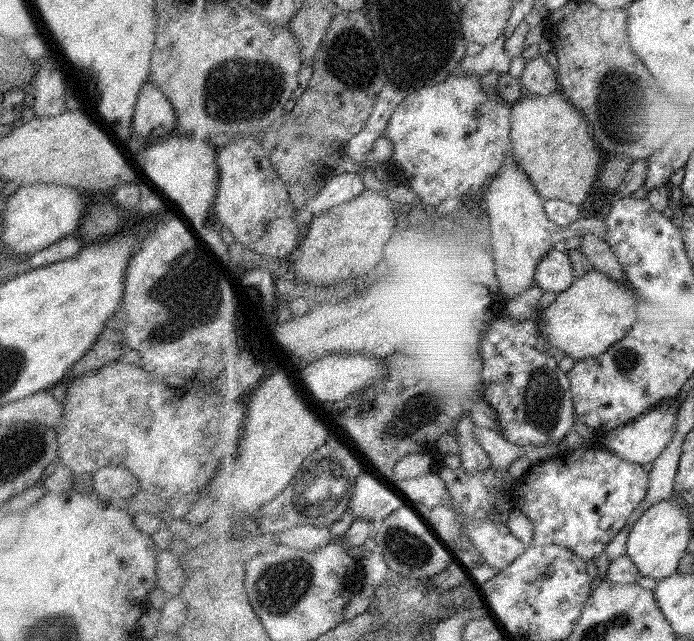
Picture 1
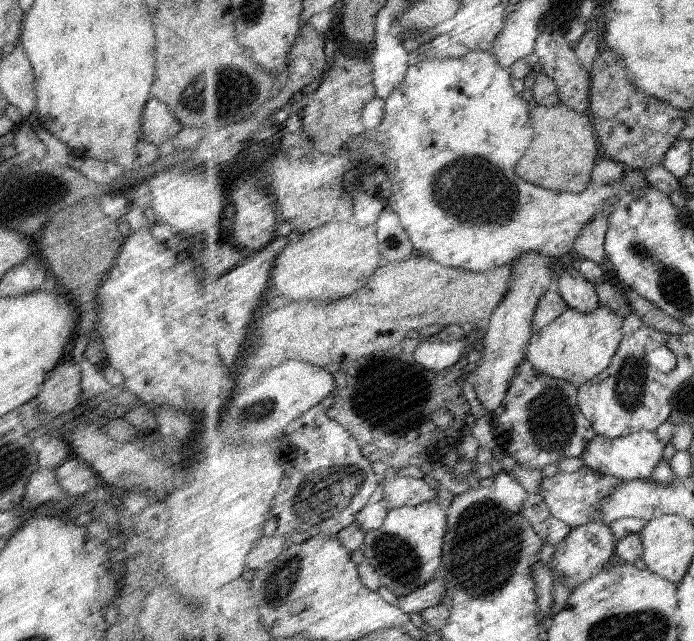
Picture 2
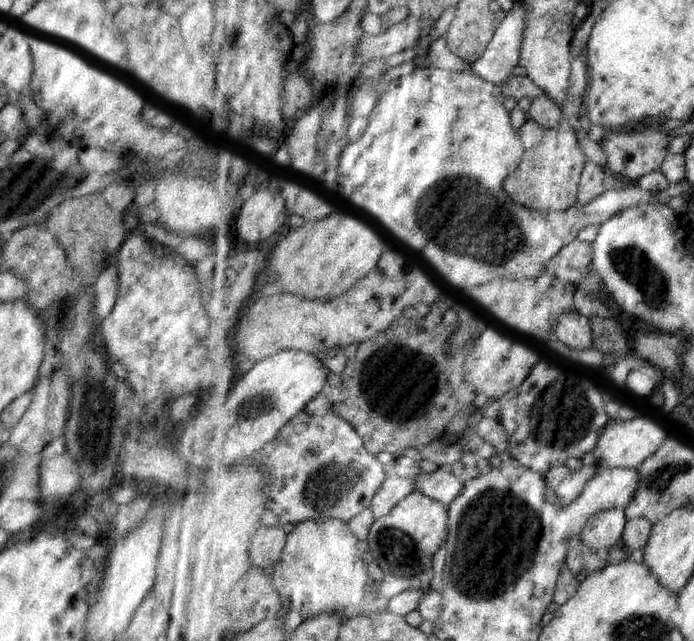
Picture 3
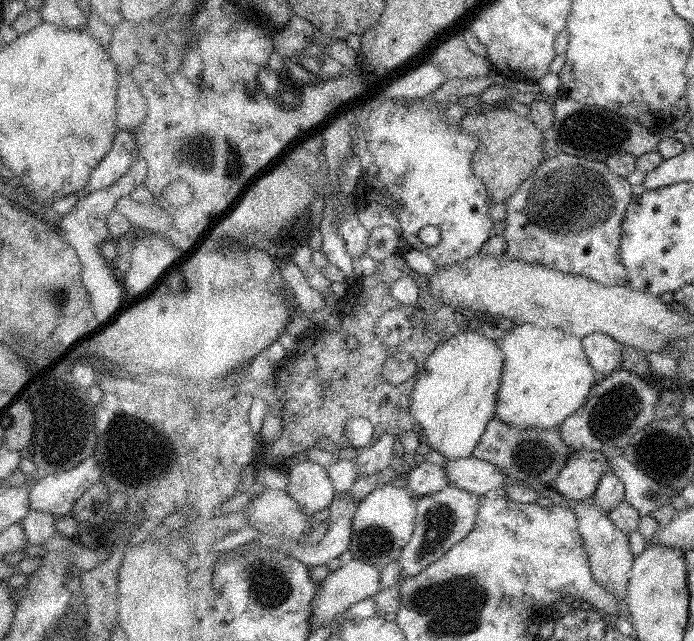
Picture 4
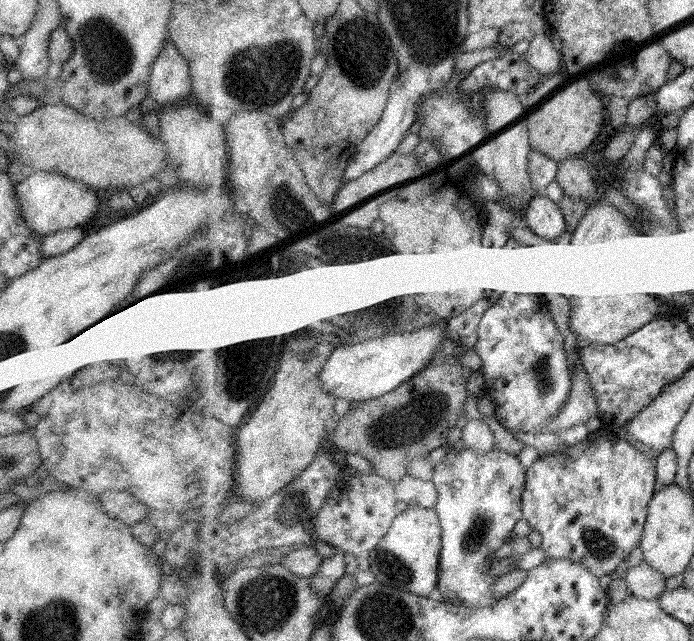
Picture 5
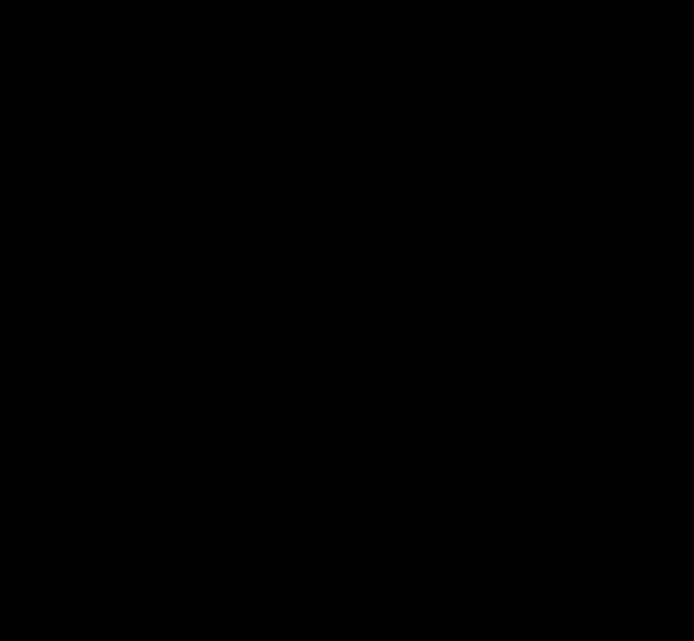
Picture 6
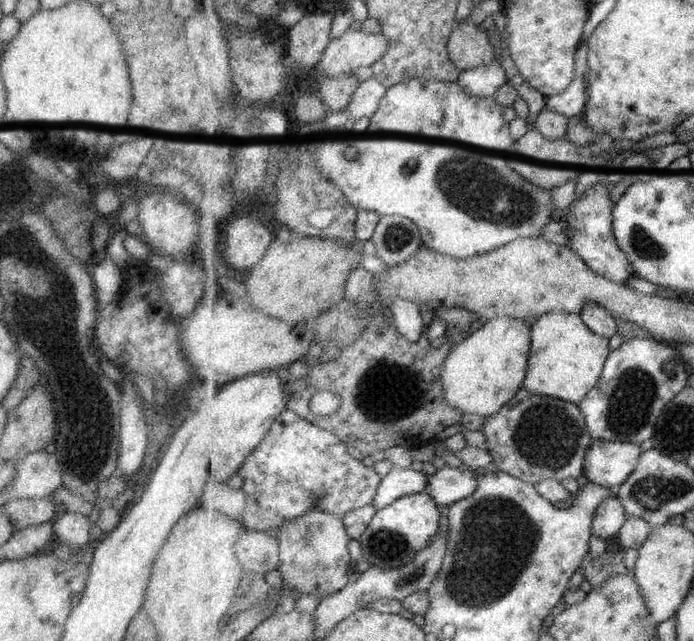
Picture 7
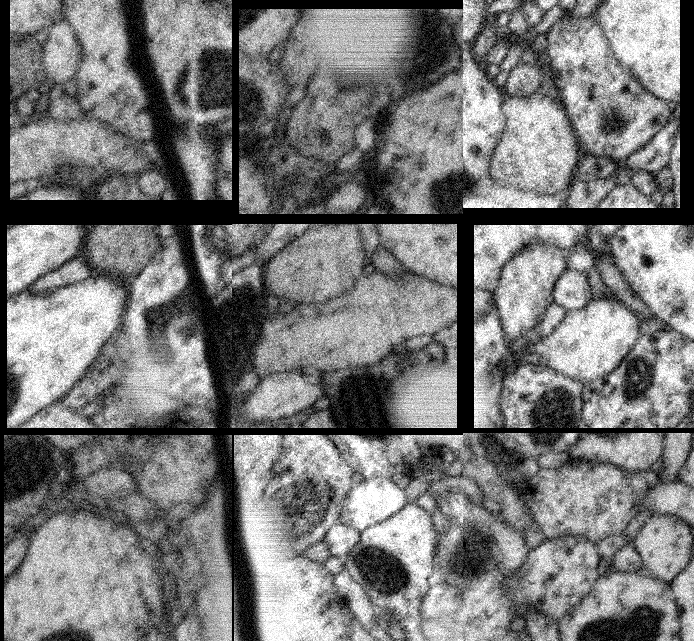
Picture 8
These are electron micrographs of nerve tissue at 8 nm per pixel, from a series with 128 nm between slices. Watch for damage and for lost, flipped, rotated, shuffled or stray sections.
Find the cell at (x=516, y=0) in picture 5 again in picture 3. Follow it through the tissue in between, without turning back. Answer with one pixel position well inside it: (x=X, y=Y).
(x=473, y=30)

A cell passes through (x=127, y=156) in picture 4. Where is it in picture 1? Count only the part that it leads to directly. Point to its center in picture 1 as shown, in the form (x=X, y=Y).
(x=154, y=119)

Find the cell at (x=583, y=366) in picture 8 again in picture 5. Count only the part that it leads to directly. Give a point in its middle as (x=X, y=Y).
(x=614, y=303)

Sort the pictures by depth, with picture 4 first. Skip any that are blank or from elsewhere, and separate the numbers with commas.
4, 7, 3, 2, 8, 1, 5

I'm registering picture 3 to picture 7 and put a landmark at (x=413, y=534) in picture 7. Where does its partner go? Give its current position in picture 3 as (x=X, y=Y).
(x=417, y=533)

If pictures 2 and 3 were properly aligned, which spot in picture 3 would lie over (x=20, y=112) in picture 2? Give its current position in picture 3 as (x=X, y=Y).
(x=29, y=97)

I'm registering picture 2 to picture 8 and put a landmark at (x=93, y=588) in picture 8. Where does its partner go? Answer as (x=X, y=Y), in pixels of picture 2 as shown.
(x=66, y=585)

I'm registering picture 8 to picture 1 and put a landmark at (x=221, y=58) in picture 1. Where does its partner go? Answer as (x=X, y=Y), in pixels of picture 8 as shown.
(x=217, y=41)

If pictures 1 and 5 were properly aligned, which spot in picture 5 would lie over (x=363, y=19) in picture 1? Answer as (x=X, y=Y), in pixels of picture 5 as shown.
(x=371, y=13)

